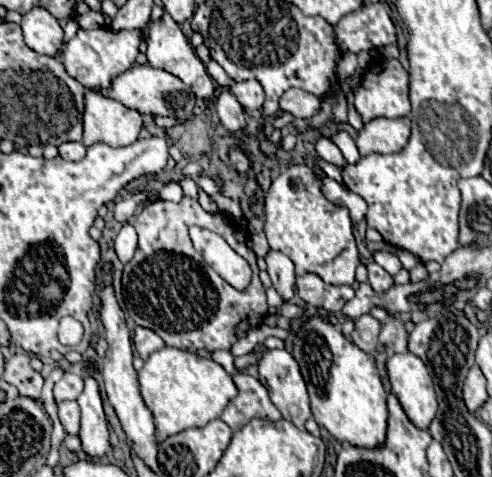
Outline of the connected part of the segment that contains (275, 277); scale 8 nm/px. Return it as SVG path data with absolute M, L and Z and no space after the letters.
M275 250L267 252L265 262L275 290L283 296L283 300L289 300L293 296L293 286L295 286L293 262L283 252L275 252Z

